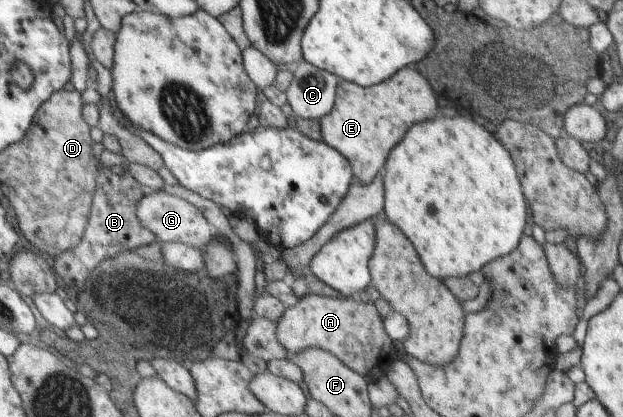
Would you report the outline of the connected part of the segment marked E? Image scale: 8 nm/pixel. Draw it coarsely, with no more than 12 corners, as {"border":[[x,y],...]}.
{"border":[[413,67],[340,80],[321,141],[369,185],[409,127],[439,115]]}

